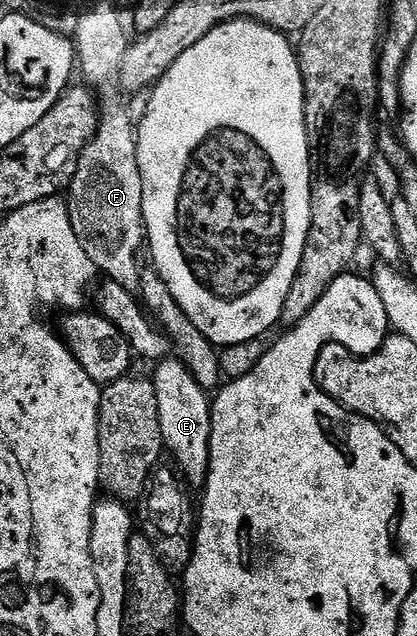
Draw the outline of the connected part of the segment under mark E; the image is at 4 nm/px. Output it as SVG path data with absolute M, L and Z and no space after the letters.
M165 357L160 360L157 372L151 375L153 388L155 389L155 401L157 402L157 416L159 417L159 429L161 441L166 452L173 454L172 462L176 470L180 472L191 486L197 489L204 488L205 479L209 476L209 450L211 449L211 429L213 428L213 409L210 396L205 396L206 389L197 381L192 371L180 358Z

